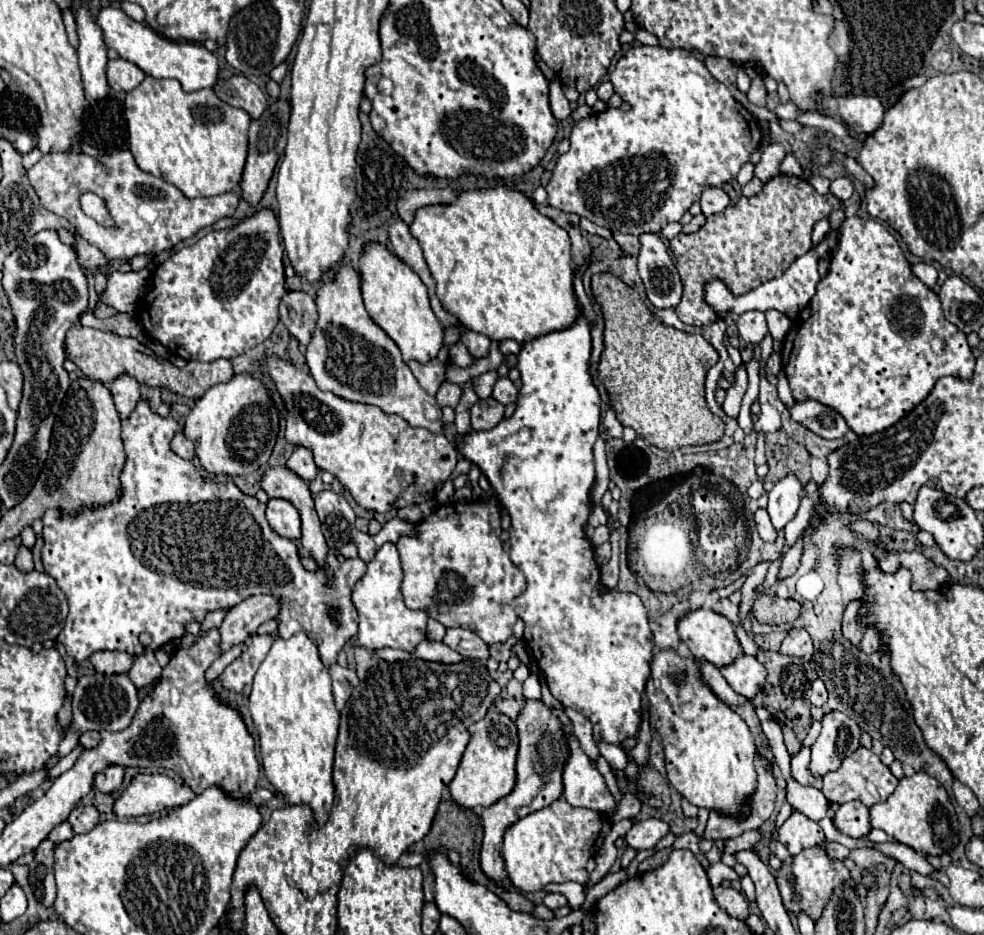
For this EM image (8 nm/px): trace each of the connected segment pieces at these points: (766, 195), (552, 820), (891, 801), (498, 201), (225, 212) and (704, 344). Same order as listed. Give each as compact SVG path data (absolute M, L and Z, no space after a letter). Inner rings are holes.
M775 175L755 197L741 197L725 211L707 217L707 223L697 233L679 233L673 237L671 251L683 281L683 297L675 307L677 317L696 327L707 326L717 319L715 311L703 301L703 285L711 277L723 279L735 295L749 293L765 281L781 277L797 257L811 249L815 221L827 219L829 213L839 207L841 201L835 195L819 195L799 177Z
M563 799L519 819L503 835L503 857L511 883L523 893L541 891L549 883L577 881L583 885L589 877L587 861L599 851L609 831L609 817L591 809L575 809Z
M919 771L911 777L903 777L887 801L871 807L871 825L883 829L895 841L923 851L927 855L949 853L959 843L959 823L955 809L937 779Z
M509 187L463 191L451 205L421 207L411 223L411 233L417 237L437 281L437 297L469 331L481 333L491 341L513 339L525 345L531 337L541 337L551 329L567 329L579 317L567 231L541 215L525 193Z
M117 151L97 157L85 153L49 153L27 171L27 177L41 199L41 205L75 225L79 235L85 241L91 241L91 245L95 245L107 259L153 257L169 251L201 229L233 215L241 199L239 189L215 197L189 199L175 185L141 171L131 151ZM87 191L103 197L115 223L113 227L99 225L81 211L79 197Z
M611 273L593 275L591 289L605 319L605 351L599 363L599 379L609 391L621 425L635 429L643 439L663 451L677 451L681 447L719 441L725 435L725 423L707 409L705 401L705 375L719 361L713 345L701 335L691 335L659 323L641 301L641 295Z

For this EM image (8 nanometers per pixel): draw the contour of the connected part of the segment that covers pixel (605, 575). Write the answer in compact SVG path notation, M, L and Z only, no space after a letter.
M617 529L611 533L611 545L613 545L613 555L609 559L609 563L605 567L601 567L601 583L609 589L613 589L617 585L617 577L619 577L619 533Z

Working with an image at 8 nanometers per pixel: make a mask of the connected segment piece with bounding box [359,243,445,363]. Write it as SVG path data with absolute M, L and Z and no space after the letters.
M371 243L361 255L361 291L363 303L369 317L395 341L403 353L403 361L427 363L439 355L443 349L445 329L429 307L427 287L421 279L395 255L387 251L385 245Z

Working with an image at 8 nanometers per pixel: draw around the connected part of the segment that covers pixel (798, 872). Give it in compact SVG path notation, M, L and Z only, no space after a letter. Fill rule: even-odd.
M813 847L813 849L805 849L803 853L799 853L797 857L793 857L793 865L783 865L779 869L779 877L777 877L777 885L779 885L779 891L781 891L781 897L783 897L783 903L789 911L797 913L797 911L805 911L811 919L819 919L821 917L821 911L825 907L825 903L829 901L831 893L835 887L839 885L851 885L851 887L859 887L861 889L869 889L873 885L873 879L869 875L863 875L861 877L861 883L855 883L845 867L843 861L833 861L825 855L823 849L819 847ZM791 877L795 879L795 883L791 883ZM799 893L799 901L793 899L793 895Z

